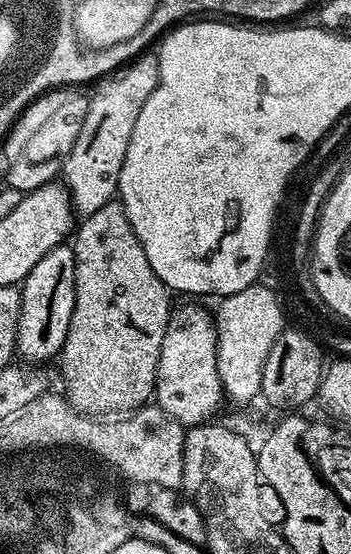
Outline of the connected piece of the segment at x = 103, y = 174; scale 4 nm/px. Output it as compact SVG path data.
M138 54L124 66L96 80L94 91L89 95L87 117L83 117L79 137L75 137L75 145L61 165L63 185L69 191L69 200L78 216L103 209L103 205L114 202L118 194L123 157L127 157L131 145L131 129L135 129L135 120L143 105L147 105L147 97L155 93L161 80L156 54L145 54Z

